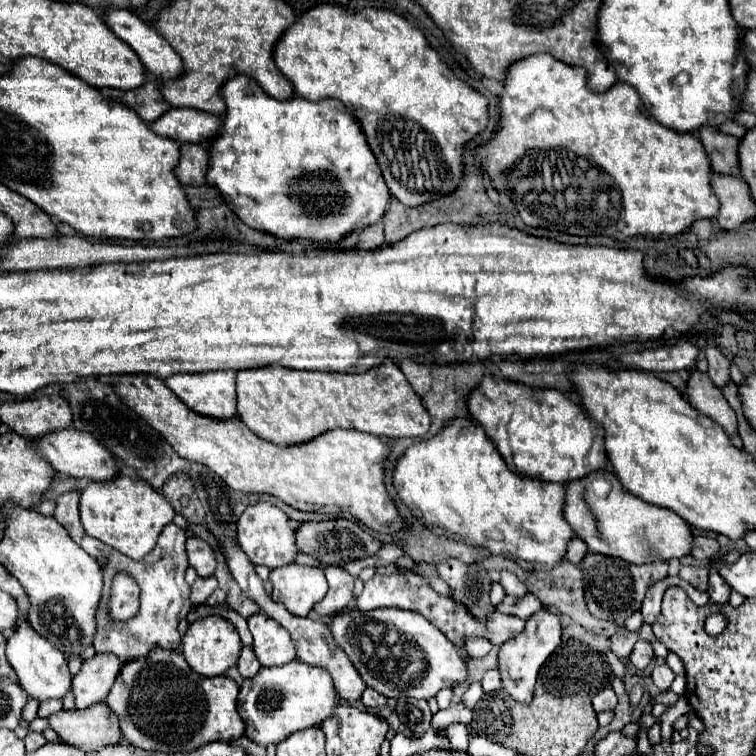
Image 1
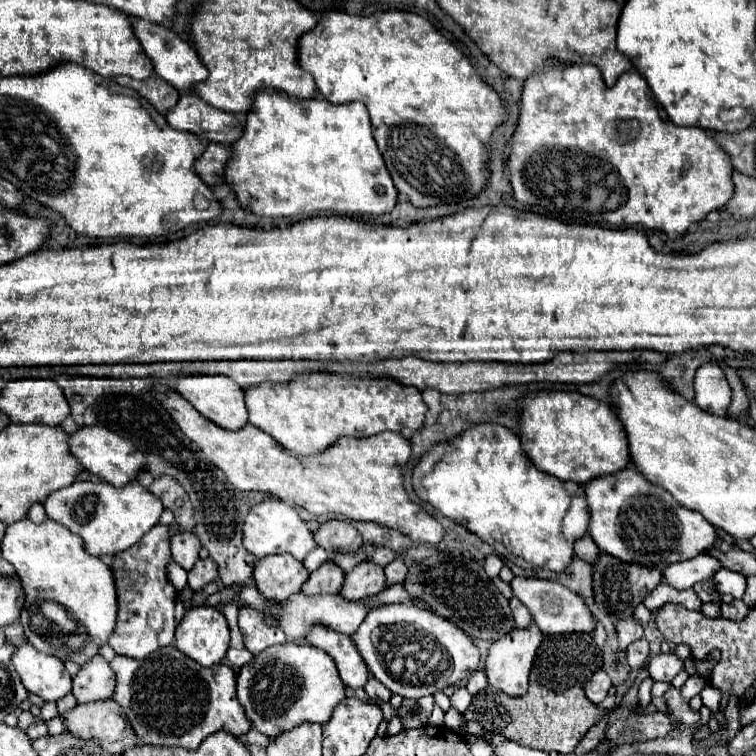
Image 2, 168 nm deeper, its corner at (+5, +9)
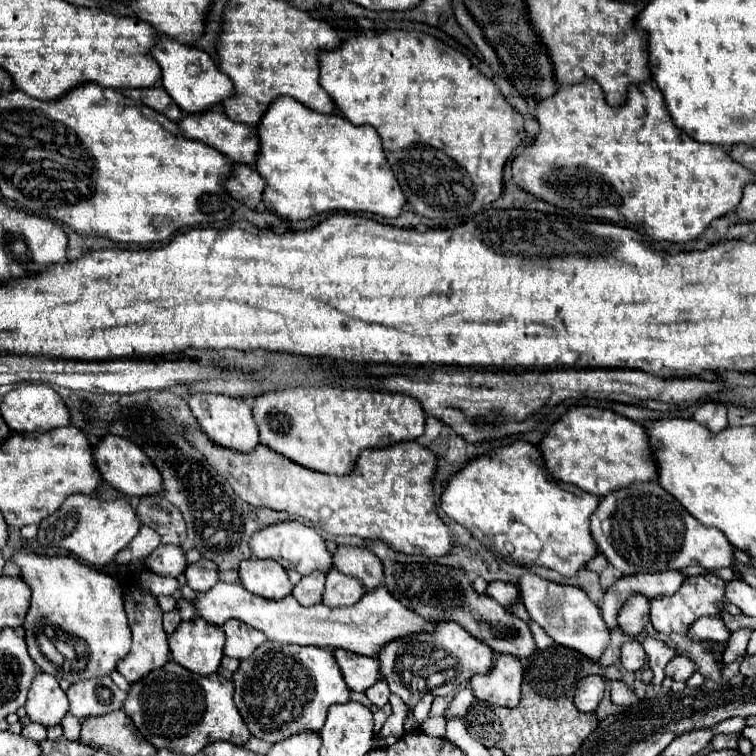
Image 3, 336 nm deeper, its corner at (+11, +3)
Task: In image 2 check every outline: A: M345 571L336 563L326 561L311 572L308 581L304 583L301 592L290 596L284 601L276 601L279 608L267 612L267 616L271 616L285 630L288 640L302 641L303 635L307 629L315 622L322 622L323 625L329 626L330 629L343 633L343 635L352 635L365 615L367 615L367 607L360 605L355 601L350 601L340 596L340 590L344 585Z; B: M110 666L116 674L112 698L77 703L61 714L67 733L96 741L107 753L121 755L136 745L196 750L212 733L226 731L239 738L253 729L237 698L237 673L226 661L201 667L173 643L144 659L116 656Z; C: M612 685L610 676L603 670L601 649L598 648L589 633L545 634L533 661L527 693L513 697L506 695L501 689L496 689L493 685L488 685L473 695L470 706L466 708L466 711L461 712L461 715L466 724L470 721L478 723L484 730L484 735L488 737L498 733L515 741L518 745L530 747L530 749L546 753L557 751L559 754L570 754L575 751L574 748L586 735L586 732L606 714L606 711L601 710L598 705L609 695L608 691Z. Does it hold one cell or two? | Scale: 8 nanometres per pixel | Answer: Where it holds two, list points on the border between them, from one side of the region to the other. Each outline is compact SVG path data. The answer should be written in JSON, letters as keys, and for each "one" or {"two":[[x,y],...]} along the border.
{"A":{"two":[[300,592],[308,596],[322,594],[338,595]]},"B":{"two":[[111,699],[126,715],[126,719],[138,744]]},"C":{"two":[[602,670],[598,670],[584,686],[585,696],[597,706]]}}

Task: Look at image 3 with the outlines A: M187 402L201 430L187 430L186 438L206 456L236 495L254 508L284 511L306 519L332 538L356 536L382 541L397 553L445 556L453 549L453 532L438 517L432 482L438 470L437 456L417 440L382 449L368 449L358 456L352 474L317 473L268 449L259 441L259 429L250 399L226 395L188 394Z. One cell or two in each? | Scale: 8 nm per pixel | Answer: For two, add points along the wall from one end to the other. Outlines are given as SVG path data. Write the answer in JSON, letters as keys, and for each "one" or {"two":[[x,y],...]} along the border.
{"A":{"two":[[200,431],[219,446],[234,450],[250,451],[259,444]]}}

